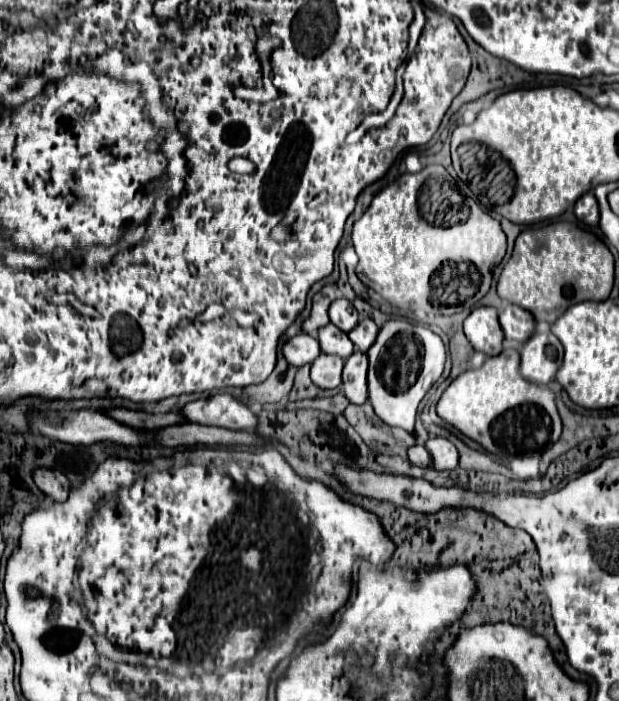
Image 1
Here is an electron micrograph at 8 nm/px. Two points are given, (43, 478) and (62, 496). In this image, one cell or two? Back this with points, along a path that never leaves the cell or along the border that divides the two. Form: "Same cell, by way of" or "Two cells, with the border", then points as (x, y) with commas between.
Same cell, by way of (55, 485)

